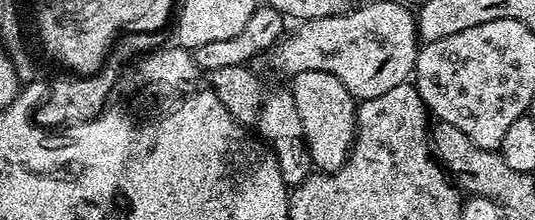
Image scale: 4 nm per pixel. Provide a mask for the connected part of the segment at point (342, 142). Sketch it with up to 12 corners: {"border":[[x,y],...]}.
{"border":[[327,71],[292,74],[313,169],[348,159],[358,102]]}

